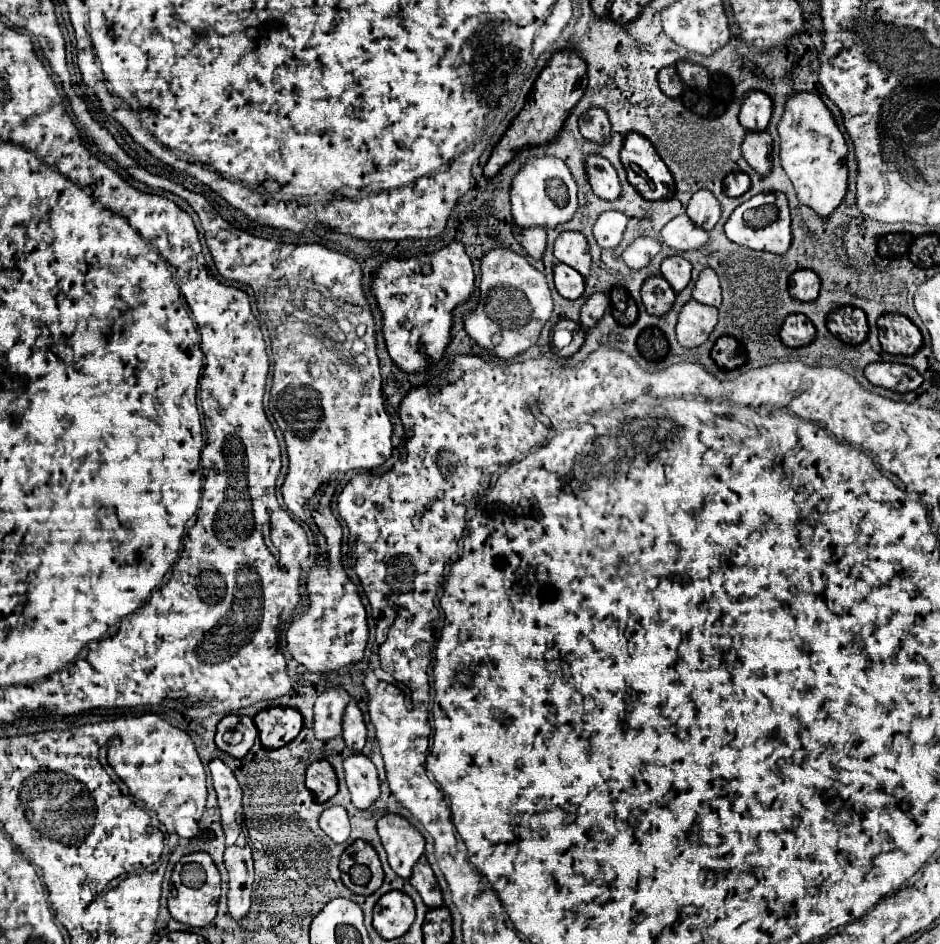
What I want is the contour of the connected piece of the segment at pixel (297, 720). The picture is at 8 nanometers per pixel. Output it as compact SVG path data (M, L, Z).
M266 708L254 716L260 732L260 742L266 750L282 748L292 742L302 730L302 714L296 708Z

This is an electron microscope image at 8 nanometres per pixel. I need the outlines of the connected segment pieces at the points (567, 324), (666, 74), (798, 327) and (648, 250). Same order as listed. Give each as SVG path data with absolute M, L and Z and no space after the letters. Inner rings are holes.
M560 320L560 322L554 326L554 330L558 330L558 328L570 330L570 332L572 332L572 342L570 342L570 346L566 346L564 350L558 350L558 348L552 346L552 352L554 352L556 356L560 356L560 358L570 358L570 356L574 356L574 354L582 348L582 344L584 344L584 330L582 330L576 322L572 322L572 320Z
M666 66L666 68L660 70L658 84L660 84L662 92L666 96L670 96L670 98L678 98L682 94L682 90L684 90L684 84L682 84L682 80L680 80L680 76L678 76L674 66Z
M790 314L780 330L780 338L786 346L790 348L800 348L800 346L808 346L810 342L814 342L816 338L816 330L810 324L810 320L802 314Z
M638 238L634 240L634 244L630 244L624 252L622 252L622 258L626 262L628 268L634 268L634 270L642 270L650 264L650 260L660 252L662 244L652 240L652 238Z

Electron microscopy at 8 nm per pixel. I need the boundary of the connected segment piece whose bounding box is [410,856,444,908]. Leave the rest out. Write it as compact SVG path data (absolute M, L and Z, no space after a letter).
M422 856L416 862L416 866L412 870L412 876L410 876L410 884L420 892L422 900L428 908L438 908L438 906L444 904L442 902L442 890L440 890L436 878L434 878L434 872L432 872L426 856Z

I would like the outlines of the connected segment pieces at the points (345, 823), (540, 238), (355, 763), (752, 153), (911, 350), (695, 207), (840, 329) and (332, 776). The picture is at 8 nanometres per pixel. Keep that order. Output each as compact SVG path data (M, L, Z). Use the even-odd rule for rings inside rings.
M332 806L322 812L320 816L320 828L334 840L334 842L346 842L350 836L350 818L348 812L342 806Z
M514 228L514 238L522 244L522 248L534 258L542 258L546 250L546 232L542 228Z
M352 754L344 760L346 784L352 794L352 804L358 810L368 810L380 796L378 770L364 754Z
M760 132L760 134L748 134L746 140L742 142L742 154L744 160L758 172L758 174L766 174L770 172L770 148L772 148L772 138L768 132Z
M886 314L878 320L878 330L880 344L888 354L910 356L922 348L922 334L906 316Z
M698 190L690 198L686 214L694 224L698 224L698 228L704 228L706 232L710 232L710 228L714 228L714 224L720 218L720 204L708 190Z
M842 306L830 312L826 320L828 330L846 344L862 344L868 334L866 314L852 306Z
M314 760L306 770L306 788L316 802L330 800L338 790L338 778L328 760Z

